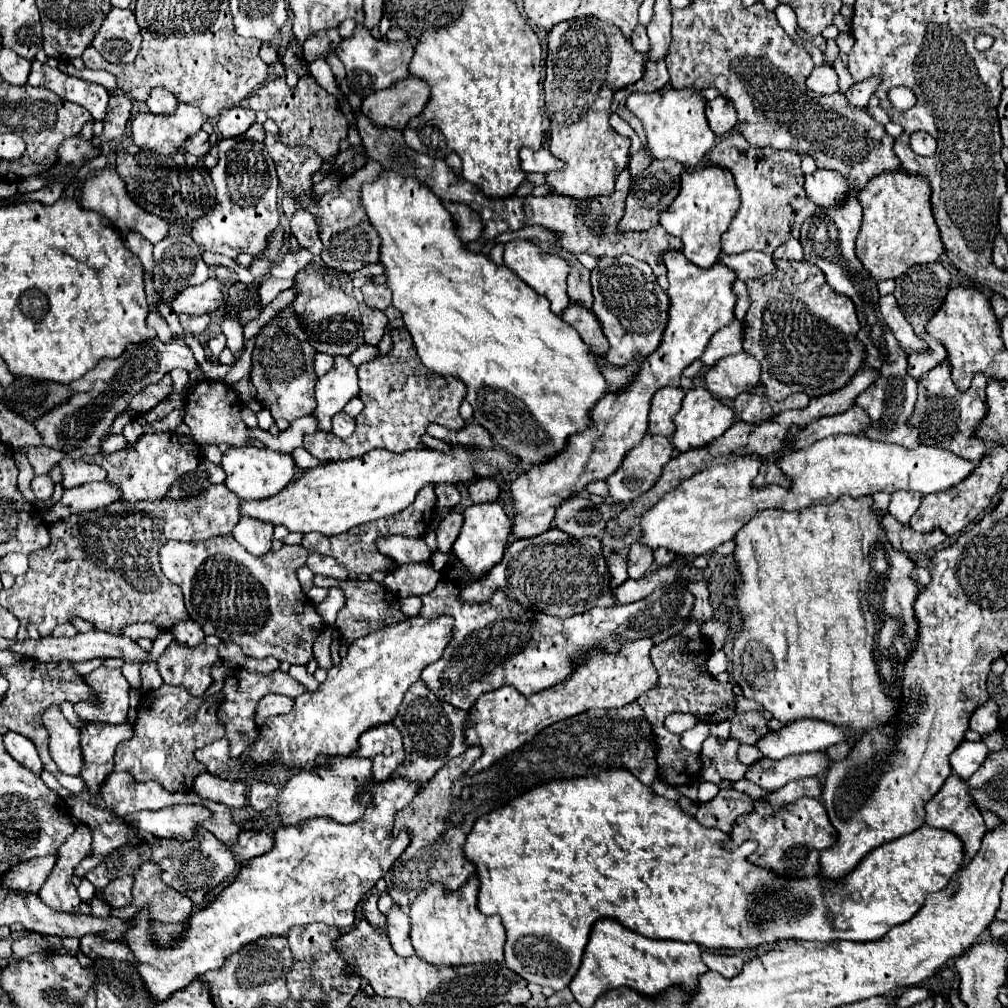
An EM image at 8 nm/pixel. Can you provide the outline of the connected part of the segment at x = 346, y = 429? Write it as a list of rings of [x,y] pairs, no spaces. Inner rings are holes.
[[[340,411],[338,415],[334,415],[332,419],[332,433],[338,437],[350,437],[354,431],[354,419],[350,415],[346,415],[344,411]]]

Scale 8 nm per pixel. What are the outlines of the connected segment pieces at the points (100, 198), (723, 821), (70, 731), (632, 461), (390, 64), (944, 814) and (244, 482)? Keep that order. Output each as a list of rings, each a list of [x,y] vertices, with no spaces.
[[[104,167],[98,175],[94,175],[94,177],[84,181],[84,185],[80,189],[80,207],[106,215],[108,221],[122,235],[128,235],[130,231],[136,231],[144,239],[148,239],[152,245],[156,245],[160,239],[164,239],[168,235],[168,229],[172,227],[170,219],[162,219],[158,215],[150,215],[148,211],[142,211],[142,207],[138,207],[134,203],[134,199],[130,199],[130,193],[126,191],[126,185],[122,183],[120,175],[116,171],[112,171],[112,169],[108,169],[108,167]]]
[[[728,787],[720,789],[720,793],[712,801],[700,803],[696,819],[702,825],[714,825],[724,833],[730,833],[736,819],[750,811],[754,811],[754,799],[742,791]]]
[[[50,707],[42,717],[50,733],[50,755],[56,761],[58,769],[68,775],[80,775],[82,771],[80,731],[64,719],[60,707]]]
[[[646,435],[626,459],[622,459],[618,471],[606,479],[610,489],[610,497],[622,503],[630,503],[630,499],[638,499],[638,495],[646,493],[660,477],[662,467],[672,459],[674,447],[670,439],[658,435]]]
[[[358,25],[356,33],[338,45],[336,53],[346,67],[348,89],[354,91],[360,99],[364,99],[366,95],[370,95],[374,91],[380,91],[380,89],[386,89],[394,83],[398,83],[398,79],[406,79],[408,63],[414,55],[414,47],[410,41],[390,43],[390,41],[374,39],[364,25]]]
[[[950,775],[946,779],[944,787],[926,803],[926,825],[940,827],[940,829],[950,829],[952,833],[956,833],[964,841],[964,851],[966,851],[966,861],[964,863],[968,863],[978,853],[982,837],[988,831],[980,809],[976,809],[976,805],[974,805],[974,799],[972,799],[972,793],[970,793],[970,787],[968,787],[966,779],[962,779],[958,775]]]
[[[228,447],[222,457],[222,469],[226,471],[224,485],[234,491],[240,499],[266,499],[284,489],[294,477],[292,455],[272,451],[268,447]]]

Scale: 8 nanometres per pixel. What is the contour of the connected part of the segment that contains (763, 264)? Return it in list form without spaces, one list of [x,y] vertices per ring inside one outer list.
[[[744,251],[738,255],[722,255],[720,263],[736,273],[738,279],[756,279],[766,273],[774,273],[776,265],[774,259],[762,251]]]

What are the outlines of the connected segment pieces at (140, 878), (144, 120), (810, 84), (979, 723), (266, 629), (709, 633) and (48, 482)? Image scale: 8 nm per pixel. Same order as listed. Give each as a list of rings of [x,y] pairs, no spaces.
[[[144,863],[134,875],[136,909],[150,907],[150,913],[160,923],[182,923],[192,913],[192,901],[162,881],[162,869],[156,863]]]
[[[178,103],[172,115],[140,113],[132,119],[133,144],[172,157],[184,153],[186,141],[202,129],[204,121],[198,107],[186,103]]]
[[[822,65],[814,67],[814,71],[806,79],[806,87],[818,95],[830,95],[838,91],[838,75],[832,67]]]
[[[988,699],[982,707],[978,707],[978,711],[974,711],[970,729],[980,735],[988,735],[990,731],[998,729],[998,705],[992,699]]]
[[[218,535],[198,543],[166,541],[160,547],[160,567],[164,575],[182,589],[190,619],[194,619],[206,635],[216,635],[222,641],[240,645],[248,657],[264,659],[272,655],[296,665],[306,665],[310,661],[312,643],[324,629],[322,619],[318,617],[314,605],[310,605],[310,599],[306,601],[296,577],[298,567],[302,567],[306,559],[308,551],[302,545],[282,545],[280,551],[268,551],[264,557],[254,557],[232,535]]]
[[[714,619],[702,623],[702,635],[706,635],[706,639],[710,641],[710,645],[716,647],[716,649],[724,647],[724,643],[726,643],[726,631],[728,631],[726,623],[720,623],[720,621],[714,621]]]
[[[38,475],[32,479],[32,491],[38,501],[48,501],[48,499],[52,499],[54,481],[48,475]]]

